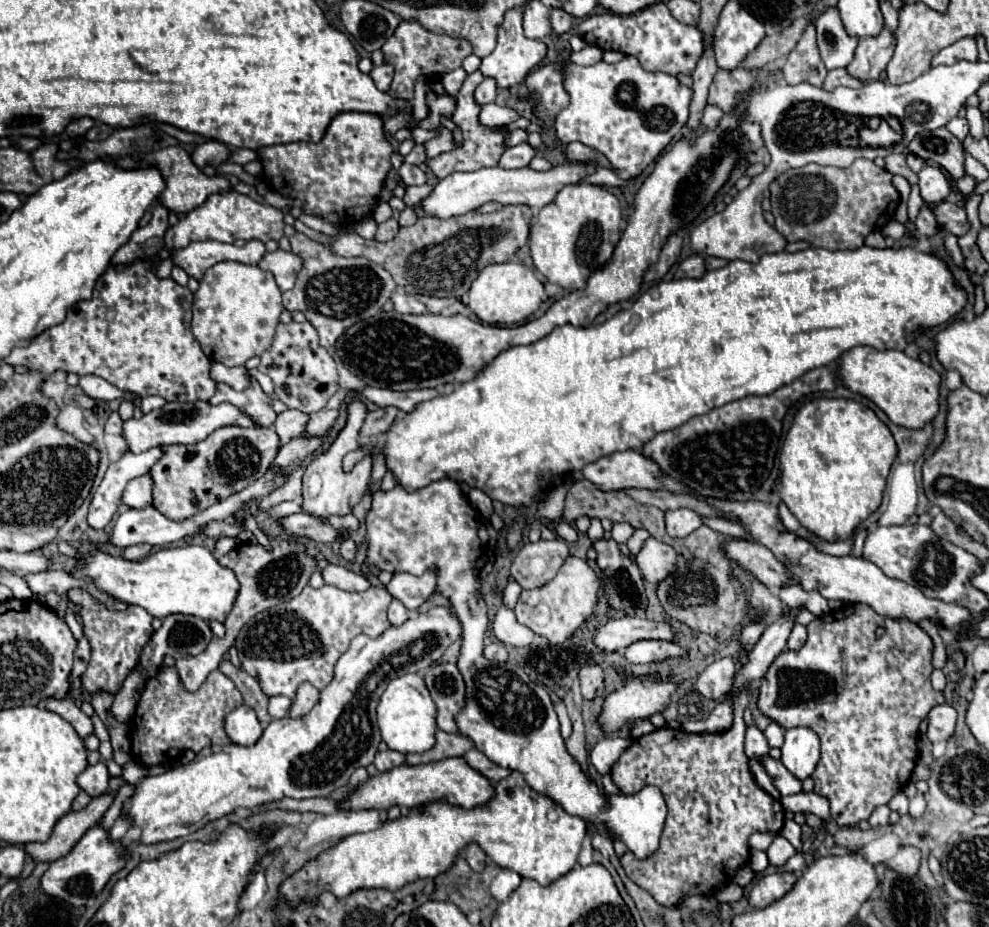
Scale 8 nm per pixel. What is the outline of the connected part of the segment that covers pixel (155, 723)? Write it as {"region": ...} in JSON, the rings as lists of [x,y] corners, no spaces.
{"region":[[[162,668],[146,682],[136,714],[130,722],[132,754],[136,762],[150,768],[178,760],[184,750],[198,752],[210,744],[230,744],[232,740],[224,730],[224,718],[240,704],[240,690],[220,670],[214,670],[196,692],[186,692],[178,680],[178,672],[174,668]]]}

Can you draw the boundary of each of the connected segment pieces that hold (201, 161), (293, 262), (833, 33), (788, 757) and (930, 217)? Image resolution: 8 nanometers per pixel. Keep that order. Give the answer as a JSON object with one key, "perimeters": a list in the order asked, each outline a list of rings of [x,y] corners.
{"perimeters":[[[[208,140],[204,144],[198,144],[194,154],[192,154],[192,160],[198,168],[204,168],[204,164],[212,164],[212,166],[218,166],[222,162],[226,162],[230,158],[230,148],[218,140]]],[[[276,250],[276,252],[268,252],[260,264],[262,270],[270,270],[276,278],[276,284],[280,286],[282,292],[290,290],[296,282],[298,270],[302,268],[302,258],[298,258],[298,254],[294,252],[286,252],[286,250]]],[[[836,6],[826,8],[818,16],[816,32],[818,32],[818,48],[826,68],[828,70],[846,68],[854,58],[858,38],[850,38],[850,34],[846,34],[846,28],[842,26],[842,18]]],[[[792,728],[784,734],[782,764],[798,780],[812,776],[820,760],[820,740],[810,728]]],[[[922,206],[922,208],[920,208],[918,218],[916,218],[914,224],[916,224],[918,236],[932,236],[932,234],[936,234],[936,230],[938,230],[934,212],[932,212],[928,206]]]]}

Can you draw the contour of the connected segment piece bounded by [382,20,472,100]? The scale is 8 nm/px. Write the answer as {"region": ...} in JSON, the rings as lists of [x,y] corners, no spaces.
{"region":[[[402,20],[400,26],[396,28],[396,32],[382,46],[382,52],[384,52],[384,60],[394,64],[394,68],[396,68],[394,80],[390,86],[390,96],[412,100],[412,88],[414,88],[414,82],[418,76],[422,76],[422,74],[424,76],[438,76],[442,72],[460,68],[462,60],[472,54],[472,46],[466,40],[432,34],[432,32],[424,30],[418,22]]]}

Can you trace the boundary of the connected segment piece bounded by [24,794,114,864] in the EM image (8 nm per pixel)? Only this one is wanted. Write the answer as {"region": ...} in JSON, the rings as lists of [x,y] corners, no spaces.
{"region":[[[114,794],[98,796],[84,810],[80,810],[80,812],[68,812],[54,826],[54,832],[48,838],[48,842],[42,842],[42,844],[32,842],[32,844],[24,846],[26,856],[34,858],[34,864],[54,862],[54,860],[66,856],[74,848],[74,844],[82,838],[82,834],[88,828],[92,828],[94,824],[98,824],[98,820],[102,818],[102,814],[110,808],[112,800],[114,800]]]}

